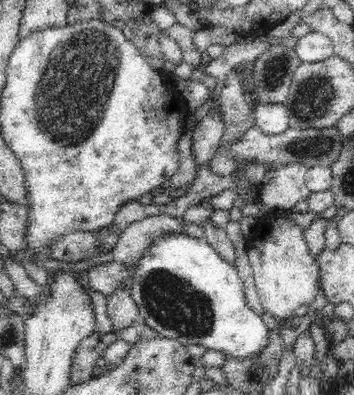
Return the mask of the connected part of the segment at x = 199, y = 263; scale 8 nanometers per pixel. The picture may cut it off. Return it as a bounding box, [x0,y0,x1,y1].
[130,232,272,361]

